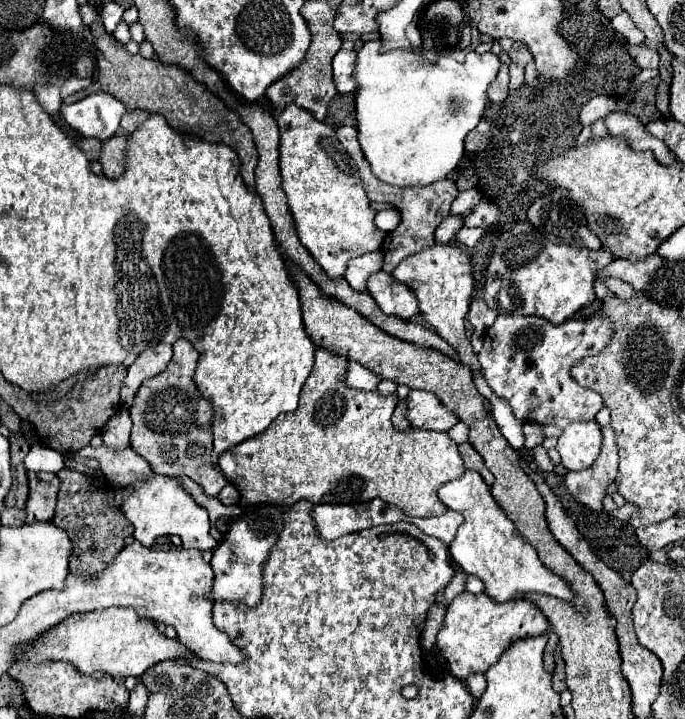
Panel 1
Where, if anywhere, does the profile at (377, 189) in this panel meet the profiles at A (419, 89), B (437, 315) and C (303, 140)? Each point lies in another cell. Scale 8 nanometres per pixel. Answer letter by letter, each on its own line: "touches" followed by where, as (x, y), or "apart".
A: touches (383, 180)
B: touches (410, 255)
C: touches (355, 163)

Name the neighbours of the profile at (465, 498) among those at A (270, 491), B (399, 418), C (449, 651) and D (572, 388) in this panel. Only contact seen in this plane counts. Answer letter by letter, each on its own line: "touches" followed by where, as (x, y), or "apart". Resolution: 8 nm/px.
A: touches (457, 478)
B: apart
C: touches (499, 600)
D: apart

